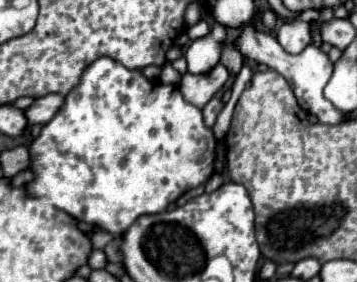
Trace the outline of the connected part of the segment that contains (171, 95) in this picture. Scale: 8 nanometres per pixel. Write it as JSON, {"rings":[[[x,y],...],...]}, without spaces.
{"rings":[[[101,57],[85,69],[79,87],[67,95],[63,109],[31,143],[35,179],[27,189],[29,195],[47,199],[75,219],[117,235],[127,231],[137,217],[165,211],[187,189],[203,185],[213,175],[215,147],[217,139],[203,123],[201,109],[185,101],[179,87],[149,81],[141,71],[131,71],[109,57]]]}

